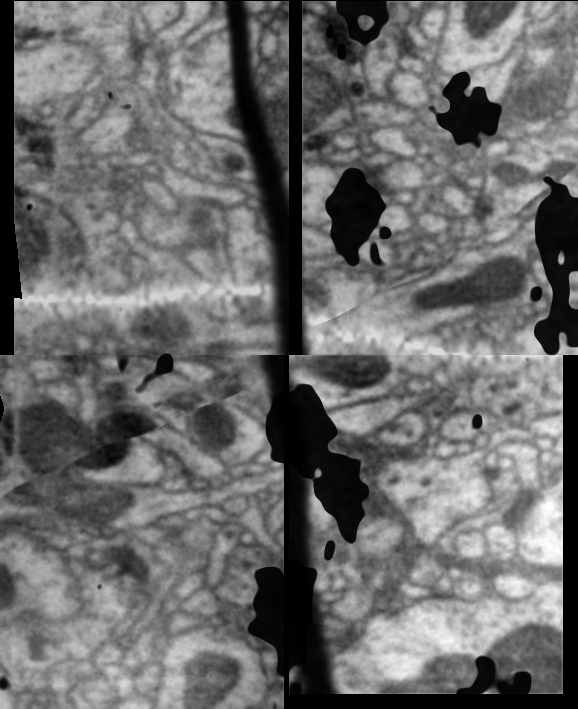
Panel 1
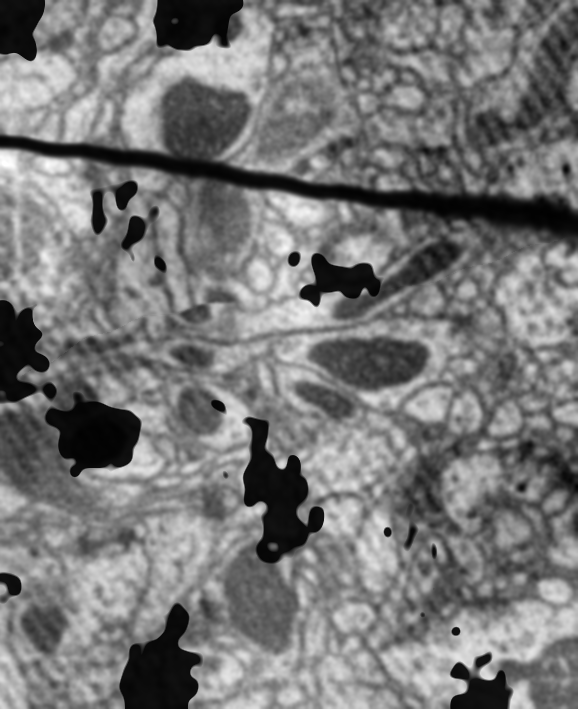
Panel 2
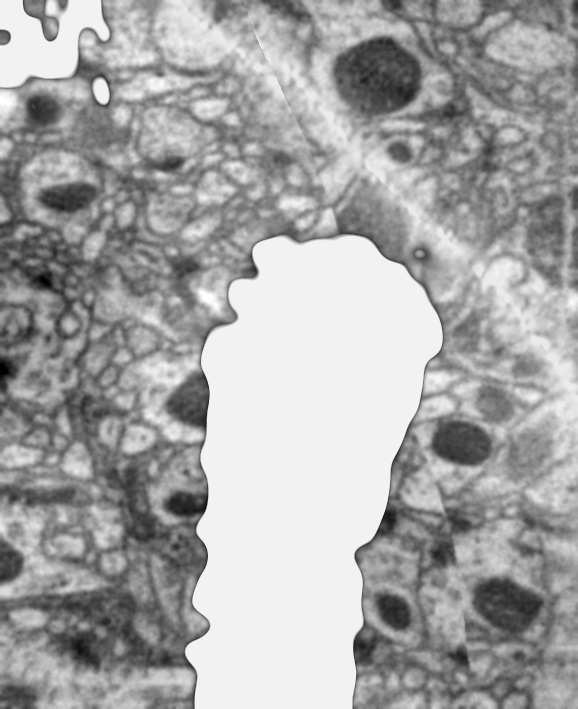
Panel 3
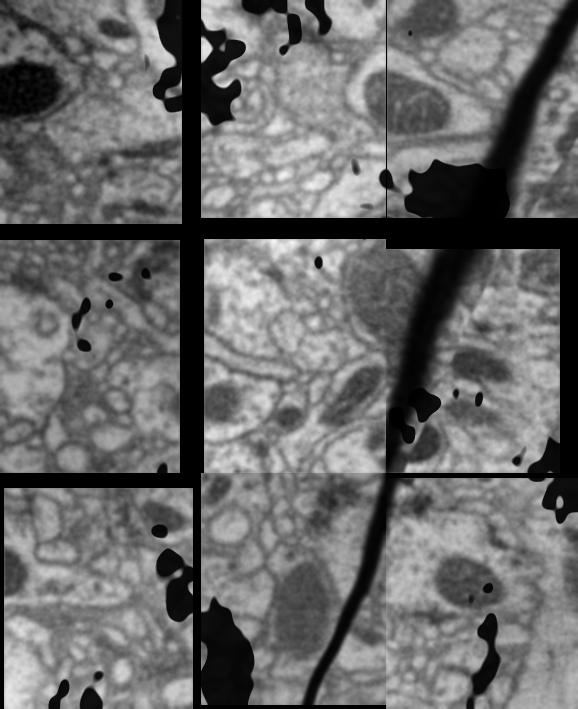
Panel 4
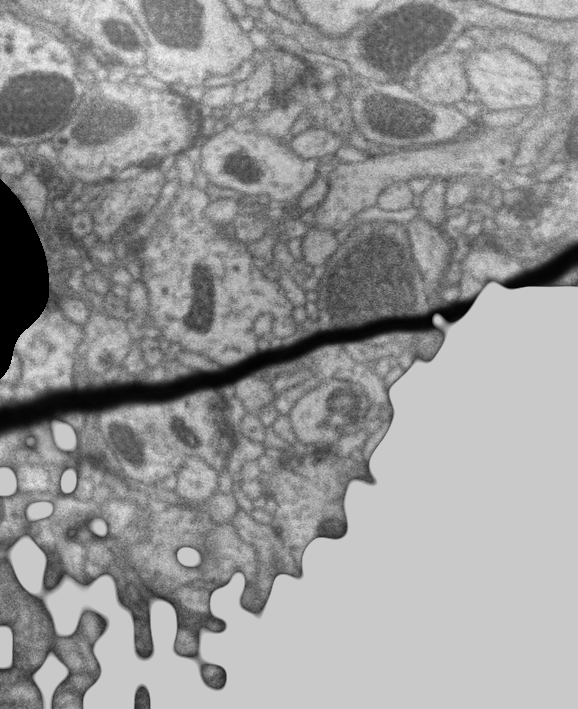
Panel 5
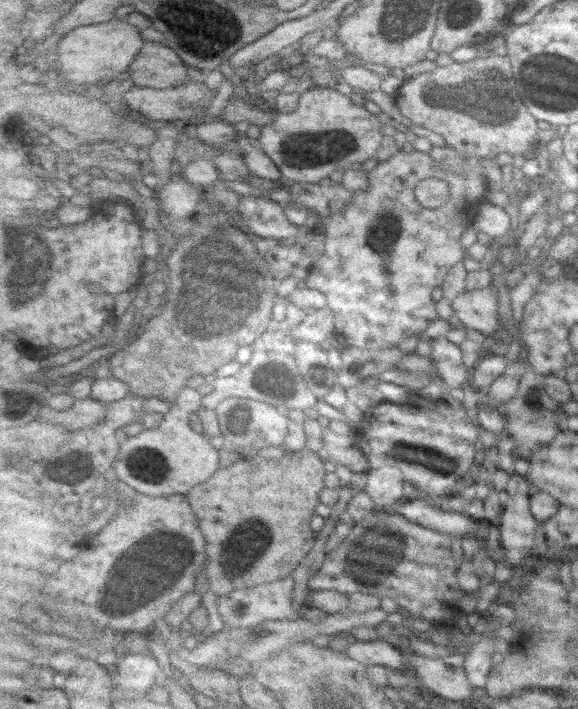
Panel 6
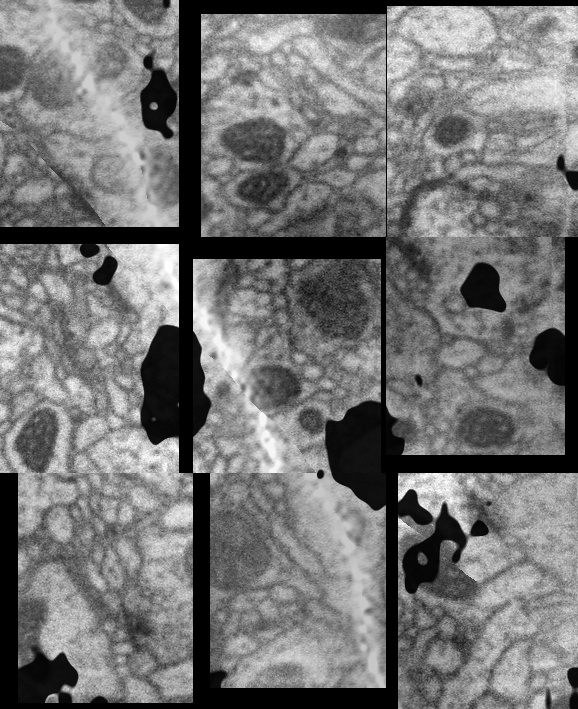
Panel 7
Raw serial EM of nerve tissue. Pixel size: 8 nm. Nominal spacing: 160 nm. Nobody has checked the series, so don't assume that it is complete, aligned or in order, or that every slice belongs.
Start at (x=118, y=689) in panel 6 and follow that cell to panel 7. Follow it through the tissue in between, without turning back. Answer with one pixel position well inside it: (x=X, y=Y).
(x=445, y=657)

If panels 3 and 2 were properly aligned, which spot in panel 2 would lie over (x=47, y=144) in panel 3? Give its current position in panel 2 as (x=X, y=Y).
(x=553, y=139)

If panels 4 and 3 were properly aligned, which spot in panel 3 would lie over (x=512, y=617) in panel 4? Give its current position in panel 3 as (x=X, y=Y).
(x=531, y=627)

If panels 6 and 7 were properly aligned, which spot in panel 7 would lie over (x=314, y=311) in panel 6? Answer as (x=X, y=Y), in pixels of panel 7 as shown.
(x=242, y=315)

